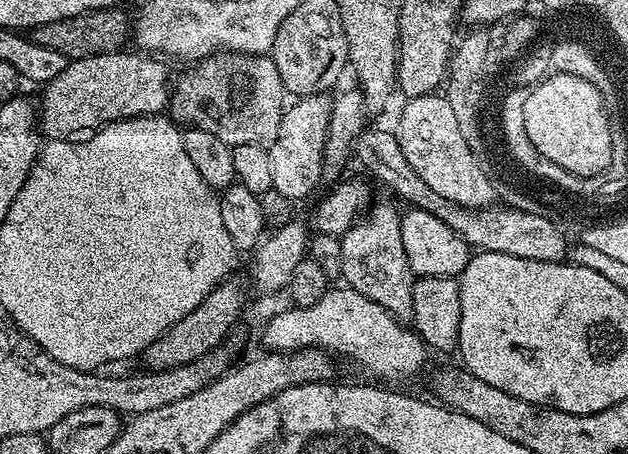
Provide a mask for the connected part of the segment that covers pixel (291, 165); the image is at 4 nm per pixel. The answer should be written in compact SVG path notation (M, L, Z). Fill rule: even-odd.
M309 94L286 107L277 132L277 140L269 147L269 161L273 167L272 190L292 200L307 198L321 182L323 173L323 145L327 139L327 125L331 102L323 94Z

